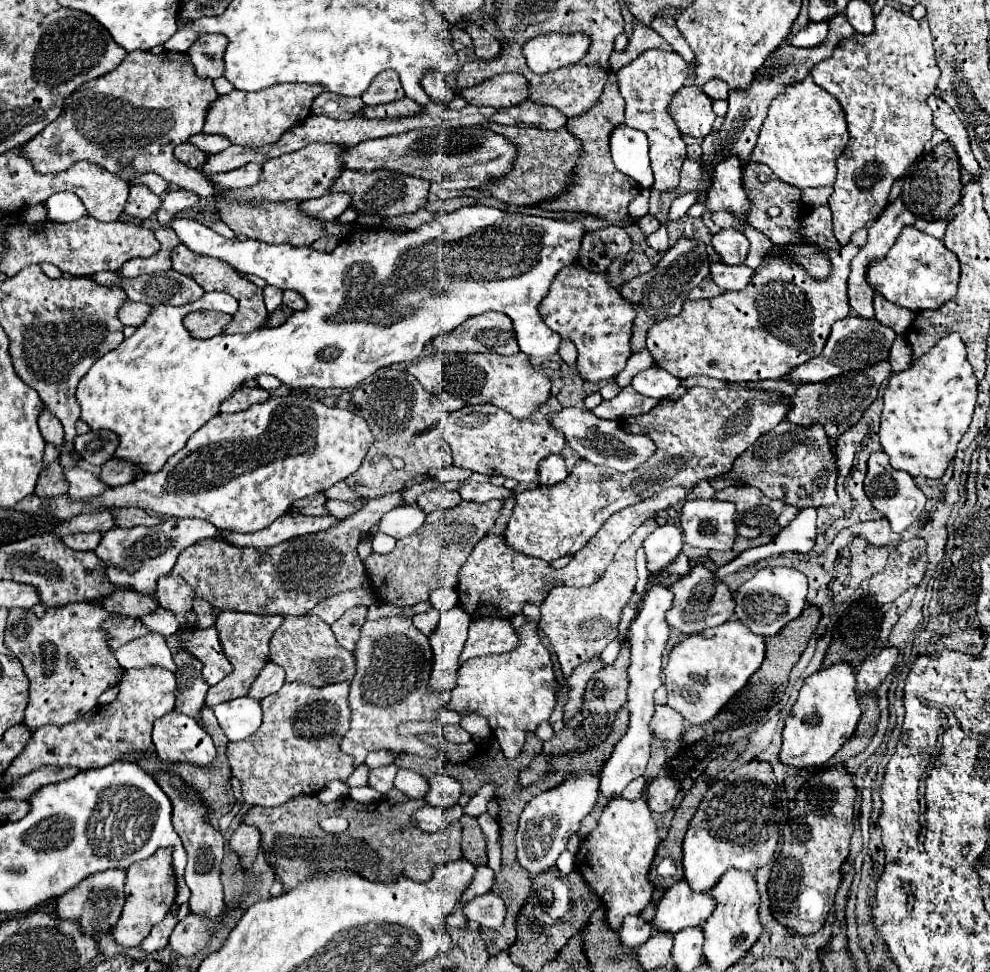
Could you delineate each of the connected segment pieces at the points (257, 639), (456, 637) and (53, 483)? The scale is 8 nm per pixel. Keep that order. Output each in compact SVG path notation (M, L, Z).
M222 611L216 621L216 631L222 643L222 649L228 661L234 667L234 673L240 675L240 697L248 695L250 683L258 677L258 671L268 663L268 643L270 635L280 627L282 615L252 615L252 613L238 613L238 611Z
M460 605L440 615L440 623L430 635L430 643L436 657L430 691L450 691L456 685L458 657L464 649L470 621L472 615L468 615Z
M56 461L48 467L48 471L44 475L40 475L34 493L42 495L42 497L56 497L56 495L64 495L66 491L68 491L68 483L64 481L60 463Z

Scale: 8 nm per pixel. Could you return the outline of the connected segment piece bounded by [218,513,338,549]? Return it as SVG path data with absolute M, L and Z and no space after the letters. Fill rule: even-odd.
M288 513L288 515L282 515L280 519L276 519L264 531L258 531L252 535L228 533L228 535L218 535L218 537L222 537L226 543L236 545L236 547L270 549L292 537L300 537L300 535L308 535L308 533L316 533L326 527L332 527L334 523L338 523L336 517L308 517L308 515L300 515L300 513Z

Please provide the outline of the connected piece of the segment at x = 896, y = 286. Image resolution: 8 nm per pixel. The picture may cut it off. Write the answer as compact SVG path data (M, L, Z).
M906 227L906 231L900 233L900 239L890 247L888 255L880 263L868 267L868 283L872 283L874 291L910 311L942 307L942 303L956 295L958 277L960 265L956 255L948 251L942 241L918 231L916 227Z

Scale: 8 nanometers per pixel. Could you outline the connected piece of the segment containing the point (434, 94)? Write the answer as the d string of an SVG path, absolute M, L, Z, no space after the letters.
M438 69L428 71L428 73L420 79L420 85L422 85L424 91L430 95L430 99L436 101L436 103L448 103L448 101L454 97L454 89L446 83L444 73L438 71Z

